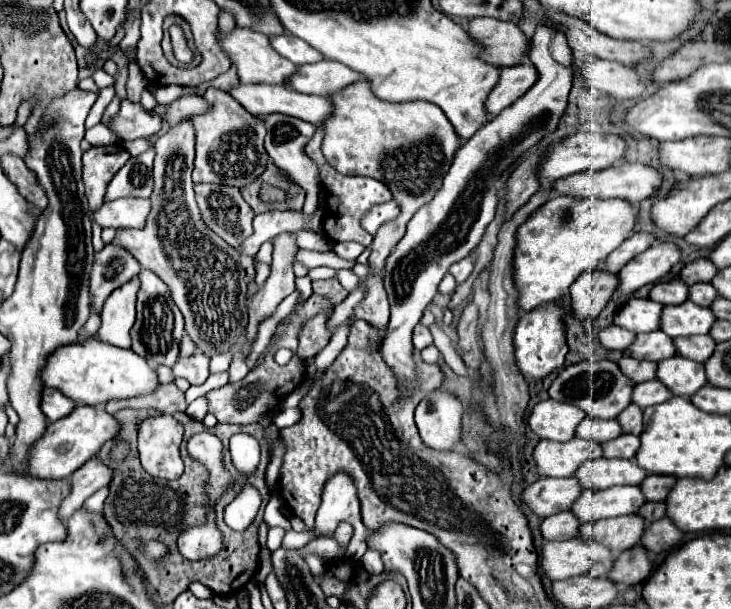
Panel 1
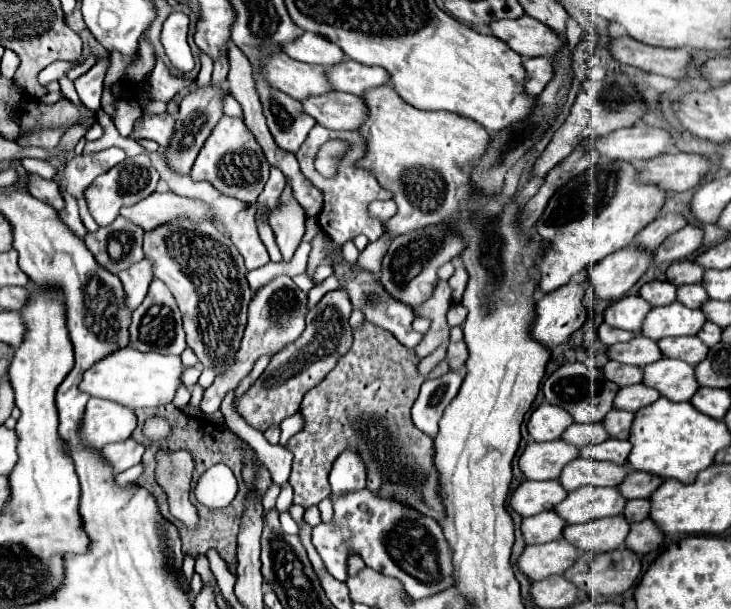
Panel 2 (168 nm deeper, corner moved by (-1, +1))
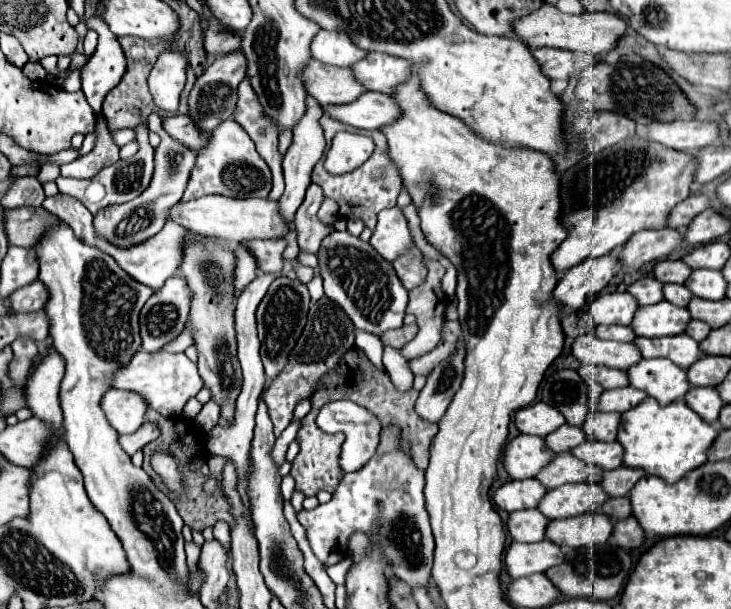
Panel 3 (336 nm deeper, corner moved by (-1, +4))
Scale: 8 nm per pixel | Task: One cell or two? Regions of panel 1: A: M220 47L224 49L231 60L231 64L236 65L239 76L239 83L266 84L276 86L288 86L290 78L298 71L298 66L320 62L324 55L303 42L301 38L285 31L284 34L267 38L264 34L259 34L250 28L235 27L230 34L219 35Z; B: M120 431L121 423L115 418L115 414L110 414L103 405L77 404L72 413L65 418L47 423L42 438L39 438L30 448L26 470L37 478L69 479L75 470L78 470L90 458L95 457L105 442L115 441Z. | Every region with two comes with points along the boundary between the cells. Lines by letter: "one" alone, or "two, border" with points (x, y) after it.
A: two, border (270, 39), (269, 43), (273, 48), (297, 66)
B: one

